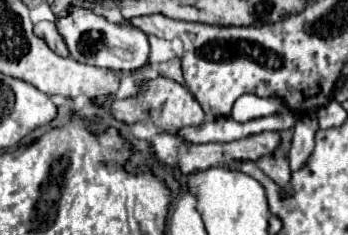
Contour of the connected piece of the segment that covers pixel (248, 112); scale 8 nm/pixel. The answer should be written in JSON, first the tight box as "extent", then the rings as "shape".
{"extent":[231,95,289,121],"shape":[[[243,95],[235,101],[233,105],[233,111],[231,111],[231,117],[235,121],[251,121],[251,119],[257,119],[257,117],[263,117],[263,115],[273,115],[273,113],[289,113],[289,109],[283,105],[283,101],[275,99],[275,97],[255,97],[255,95]]]}

